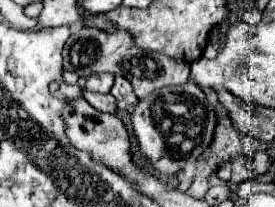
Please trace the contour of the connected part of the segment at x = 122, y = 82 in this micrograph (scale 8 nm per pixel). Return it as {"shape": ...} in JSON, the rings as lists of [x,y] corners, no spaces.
{"shape":[[[116,77],[114,87],[112,87],[110,93],[116,97],[116,101],[118,101],[118,109],[122,109],[122,111],[126,111],[126,109],[130,109],[132,105],[138,103],[138,97],[134,95],[134,89],[132,89],[130,81],[124,79],[124,77]]]}

